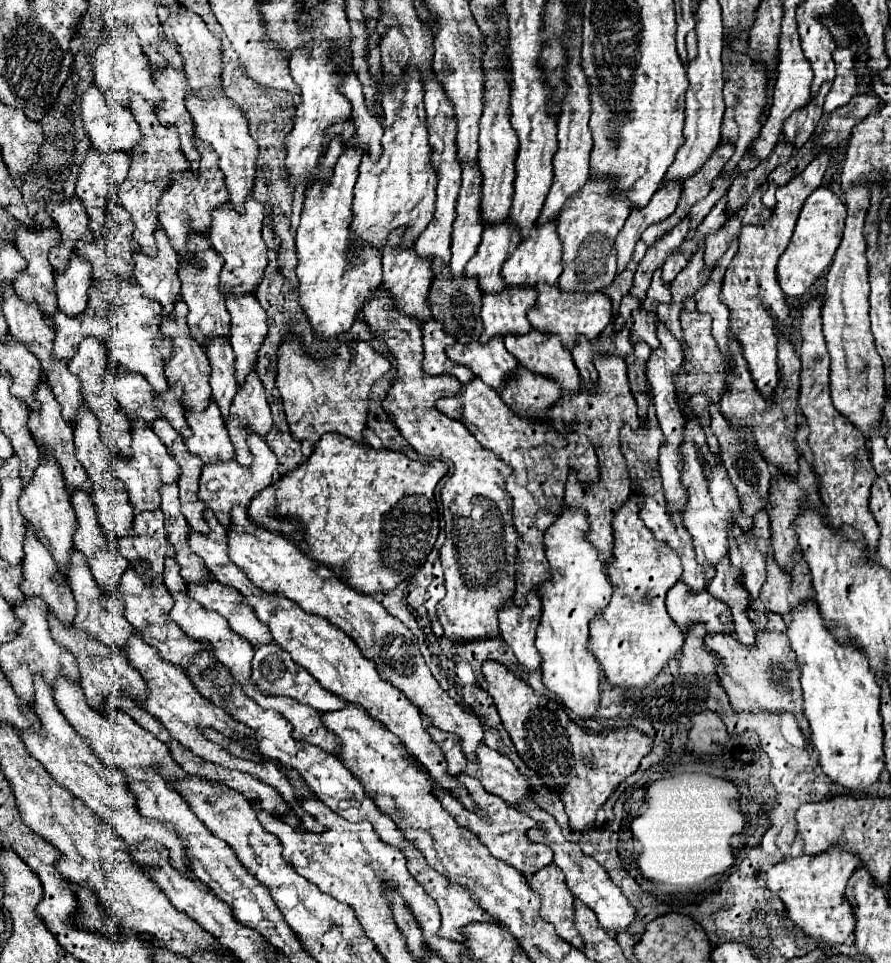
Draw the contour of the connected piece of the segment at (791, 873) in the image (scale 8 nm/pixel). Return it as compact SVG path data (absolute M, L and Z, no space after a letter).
M829 851L823 855L789 857L767 871L767 887L785 905L789 919L807 935L821 943L841 945L855 929L851 907L843 895L851 873L859 867L859 859L847 851Z

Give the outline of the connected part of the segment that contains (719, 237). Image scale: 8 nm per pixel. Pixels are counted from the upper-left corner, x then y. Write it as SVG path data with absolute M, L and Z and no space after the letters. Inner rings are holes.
M735 219L735 221L727 221L719 231L705 237L705 263L707 263L707 267L717 265L717 261L729 249L729 243L733 239L737 239L739 233L741 233L741 223Z

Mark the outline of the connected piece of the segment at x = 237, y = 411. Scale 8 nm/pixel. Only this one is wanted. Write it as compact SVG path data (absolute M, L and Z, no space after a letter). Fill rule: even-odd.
M251 371L245 377L245 383L239 387L239 391L231 403L229 419L225 421L225 429L235 445L235 459L241 465L249 467L253 457L245 443L245 435L247 435L247 431L243 429L245 425L251 427L261 437L265 437L273 425L271 411L269 411L269 405L265 399L263 383L255 371Z

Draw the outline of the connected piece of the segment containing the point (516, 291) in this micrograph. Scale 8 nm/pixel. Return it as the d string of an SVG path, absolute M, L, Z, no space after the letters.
M505 287L499 295L483 295L483 335L479 343L485 345L495 337L505 335L527 335L531 331L527 311L535 301L537 291L521 287Z

